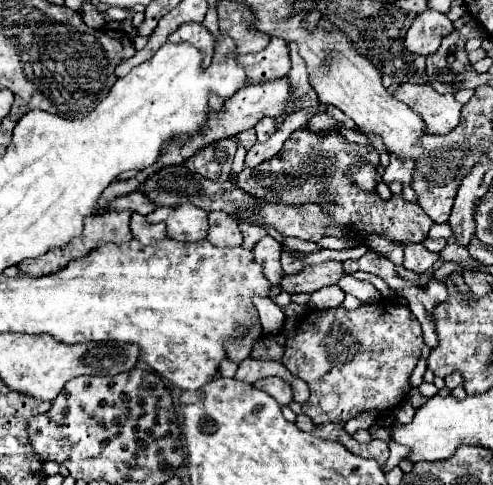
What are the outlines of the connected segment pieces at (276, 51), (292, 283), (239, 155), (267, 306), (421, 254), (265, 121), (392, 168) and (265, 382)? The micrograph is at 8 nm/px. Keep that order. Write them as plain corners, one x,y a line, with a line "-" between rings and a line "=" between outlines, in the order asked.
272,37
270,45
264,51
238,55
238,61
242,61
242,65
246,69
248,83
268,81
272,77
288,75
288,71
290,71
288,43
280,37
=
326,261
314,267
306,267
298,275
286,275
282,279
282,287
288,293
312,293
326,285
336,285
342,275
342,263
338,261
=
237,135
231,137
231,139
235,141
238,145
237,152
236,155
234,156
233,163
232,163
232,171
231,171
231,178
230,178
230,181
232,181
234,185
236,185
236,181
234,177
238,173
240,173
240,171
244,167
244,160
245,160
247,150
243,146
241,146
240,142
238,141
=
258,299
256,309
266,335
278,335
284,327
284,311
270,299
=
404,241
404,267
416,273
424,273
432,267
434,261
440,259
438,253
428,251
422,243
412,243
412,241
=
262,117
256,123
256,133
258,133
258,141
266,141
274,131
276,131
276,119
274,117
=
390,157
390,165
386,167
382,179
386,185
398,181
400,185
412,185
412,171
414,163
412,161
398,161
398,157
=
266,377
254,383
256,389
266,391
268,395
272,395
280,405
288,405
292,401
292,389
286,381
282,381
280,377

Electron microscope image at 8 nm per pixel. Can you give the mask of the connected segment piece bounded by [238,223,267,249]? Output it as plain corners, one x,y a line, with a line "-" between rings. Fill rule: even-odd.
240,223
238,225
242,235
244,235
244,247
252,249
254,243
258,243
264,235
267,235
266,230
260,225
251,225
248,223

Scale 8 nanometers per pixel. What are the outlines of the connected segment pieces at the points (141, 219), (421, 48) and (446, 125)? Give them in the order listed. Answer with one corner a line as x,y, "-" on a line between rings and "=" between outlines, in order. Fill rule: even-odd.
132,213
132,221
130,221
130,231
134,235
134,239
138,239
142,245
152,245
160,239
166,237
166,225
164,223
148,223
144,215
=
426,9
414,17
412,27
406,33
404,45
408,51
416,55
430,55
436,53
440,41
454,29
452,21
434,9
=
402,83
394,91
394,97
398,97
398,101
406,101
406,105
426,121
426,131
432,135
446,135
462,121
464,105
450,93
436,93
430,85

